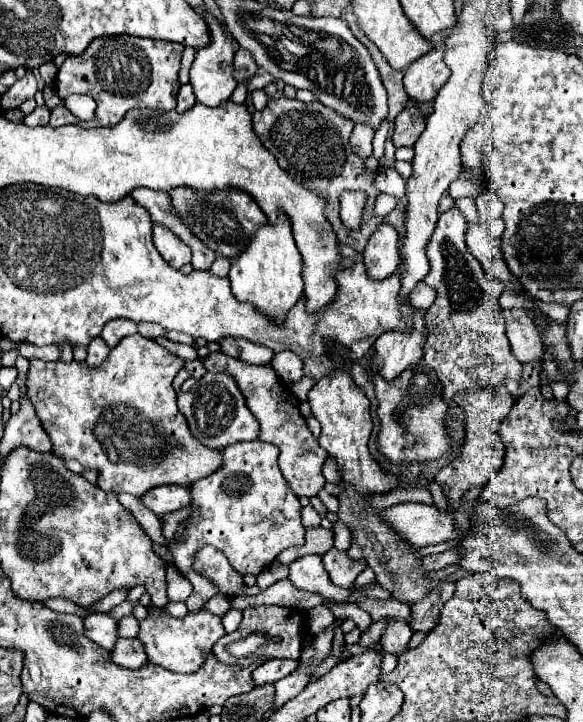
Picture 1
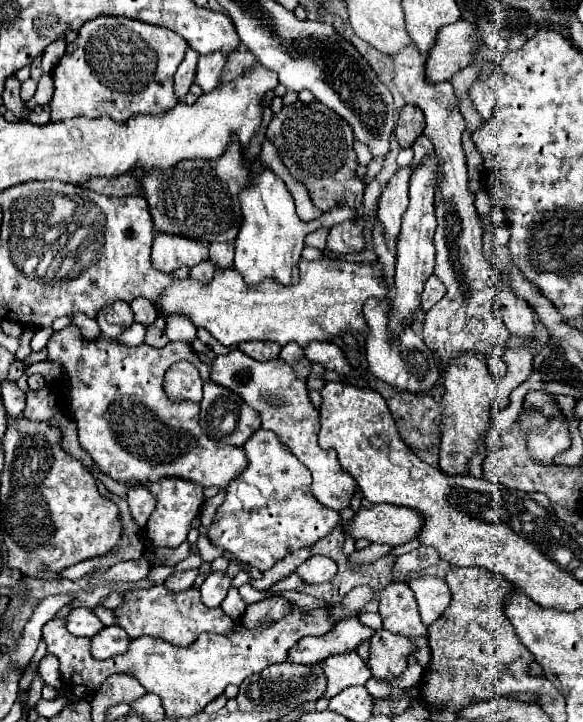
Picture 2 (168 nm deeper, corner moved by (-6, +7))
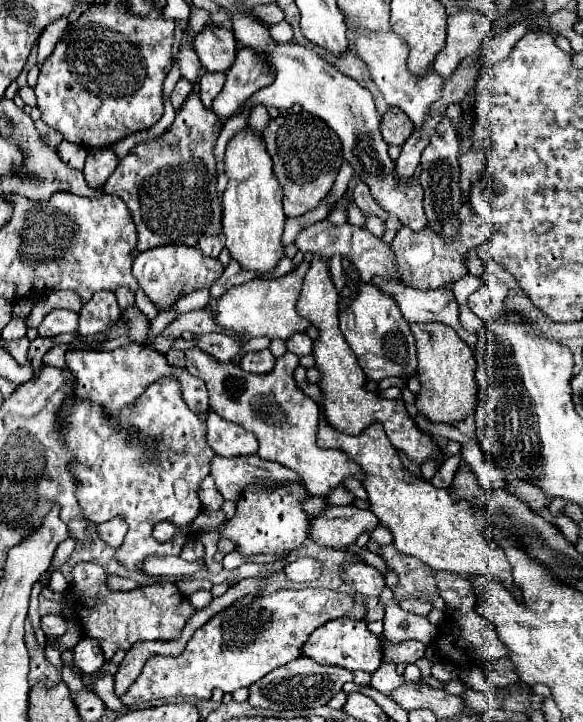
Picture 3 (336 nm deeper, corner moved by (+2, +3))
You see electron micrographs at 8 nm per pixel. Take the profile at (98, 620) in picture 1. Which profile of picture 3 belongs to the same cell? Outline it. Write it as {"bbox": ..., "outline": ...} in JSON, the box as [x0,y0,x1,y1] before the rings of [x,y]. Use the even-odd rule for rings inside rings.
{"bbox":[41,616,67,636],"outline":[[[45,616],[41,618],[41,628],[47,636],[63,636],[67,632],[67,620],[63,616]]]}

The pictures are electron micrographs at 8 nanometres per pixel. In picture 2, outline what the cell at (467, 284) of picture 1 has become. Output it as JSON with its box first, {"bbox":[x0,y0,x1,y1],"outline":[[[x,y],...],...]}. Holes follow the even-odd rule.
{"bbox":[391,44,509,366],"outline":[[[407,44],[399,52],[391,54],[395,64],[393,84],[401,92],[407,104],[419,106],[425,114],[425,136],[433,142],[435,154],[439,160],[441,178],[437,182],[441,200],[435,204],[437,230],[435,230],[435,248],[437,264],[435,274],[445,284],[447,294],[437,302],[427,314],[423,324],[425,344],[439,352],[441,362],[447,366],[449,360],[457,358],[459,352],[481,352],[487,356],[493,346],[503,346],[509,340],[509,330],[505,328],[501,316],[493,312],[493,296],[501,280],[491,268],[481,250],[481,220],[475,210],[475,194],[469,190],[467,164],[461,148],[461,134],[465,130],[465,120],[457,108],[457,96],[451,82],[429,84],[425,80],[425,56],[417,50],[415,44]]]}

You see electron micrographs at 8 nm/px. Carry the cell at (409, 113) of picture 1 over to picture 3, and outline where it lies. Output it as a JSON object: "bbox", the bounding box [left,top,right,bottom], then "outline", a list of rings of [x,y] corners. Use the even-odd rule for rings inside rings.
{"bbox":[381,106,415,146],"outline":[[[393,106],[387,110],[387,114],[383,114],[381,134],[387,144],[401,146],[409,138],[409,134],[413,134],[413,130],[415,130],[413,122],[407,118],[407,114],[401,108]]]}

